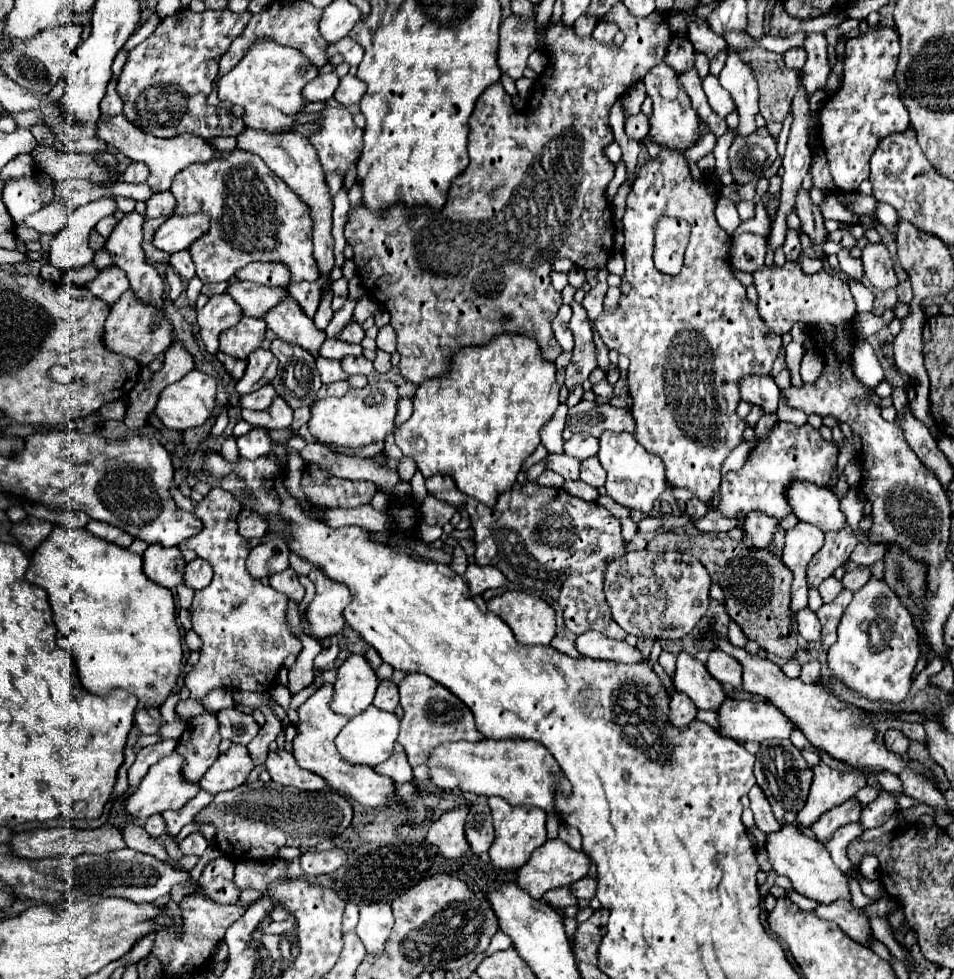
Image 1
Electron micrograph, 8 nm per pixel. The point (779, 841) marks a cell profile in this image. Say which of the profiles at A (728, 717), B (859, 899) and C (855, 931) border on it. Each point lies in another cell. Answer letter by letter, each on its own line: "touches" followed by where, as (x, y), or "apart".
A: apart
B: touches (848, 887)
C: touches (834, 901)

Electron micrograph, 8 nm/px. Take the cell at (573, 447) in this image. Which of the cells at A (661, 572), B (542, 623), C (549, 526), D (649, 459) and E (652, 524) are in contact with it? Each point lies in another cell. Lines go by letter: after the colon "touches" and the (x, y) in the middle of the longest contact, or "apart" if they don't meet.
A: apart
B: apart
C: apart
D: touches (598, 447)
E: apart

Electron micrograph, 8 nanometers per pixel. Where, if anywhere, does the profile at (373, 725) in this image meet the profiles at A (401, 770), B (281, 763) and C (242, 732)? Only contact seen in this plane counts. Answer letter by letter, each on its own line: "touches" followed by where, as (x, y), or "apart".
A: touches (389, 756)
B: apart
C: apart

